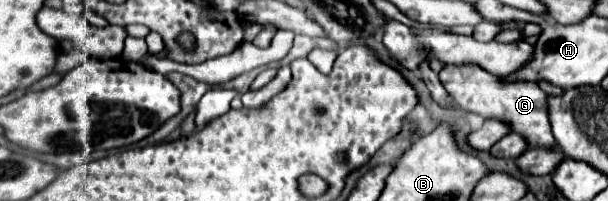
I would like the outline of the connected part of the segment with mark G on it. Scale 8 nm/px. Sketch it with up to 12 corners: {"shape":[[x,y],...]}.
{"shape":[[476,63],[438,73],[454,101],[554,145],[546,93]]}

